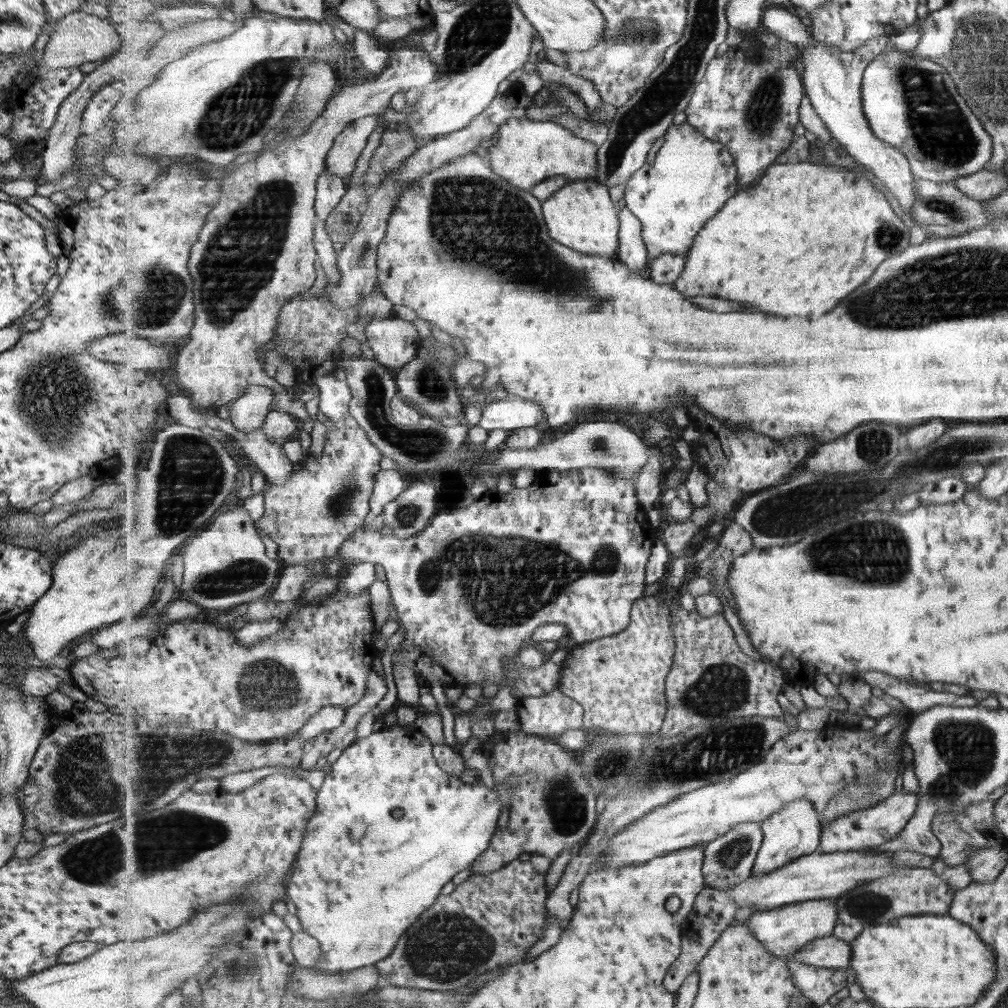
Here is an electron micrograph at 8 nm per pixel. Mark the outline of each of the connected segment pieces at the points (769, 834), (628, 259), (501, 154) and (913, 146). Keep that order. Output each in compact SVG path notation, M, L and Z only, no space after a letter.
M793 800L762 824L764 841L756 858L752 876L774 872L798 858L818 852L822 840L821 815L811 800Z
M627 205L619 211L620 218L620 247L617 258L631 272L640 273L644 271L650 264L650 256L648 255L648 248L642 237L643 225L639 217Z
M511 119L501 126L488 149L492 169L513 186L530 191L551 177L568 176L571 182L598 176L599 146L577 138L571 130L555 122Z
M895 49L883 52L864 74L862 86L863 108L873 134L891 143L906 154L914 176L935 182L949 182L956 178L977 173L992 157L992 140L956 85L950 72L931 60L915 58L913 52L905 53Z

